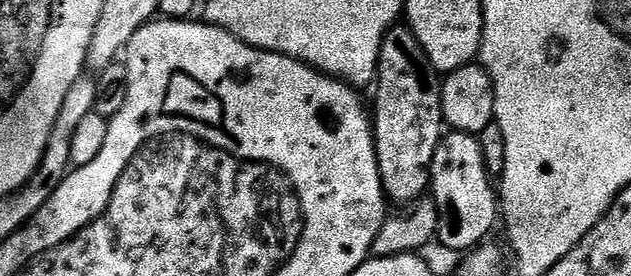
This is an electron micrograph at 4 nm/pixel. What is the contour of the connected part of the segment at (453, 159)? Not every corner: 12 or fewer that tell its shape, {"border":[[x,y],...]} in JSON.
{"border":[[448,131],[432,160],[439,244],[489,240],[502,210],[473,134]]}

